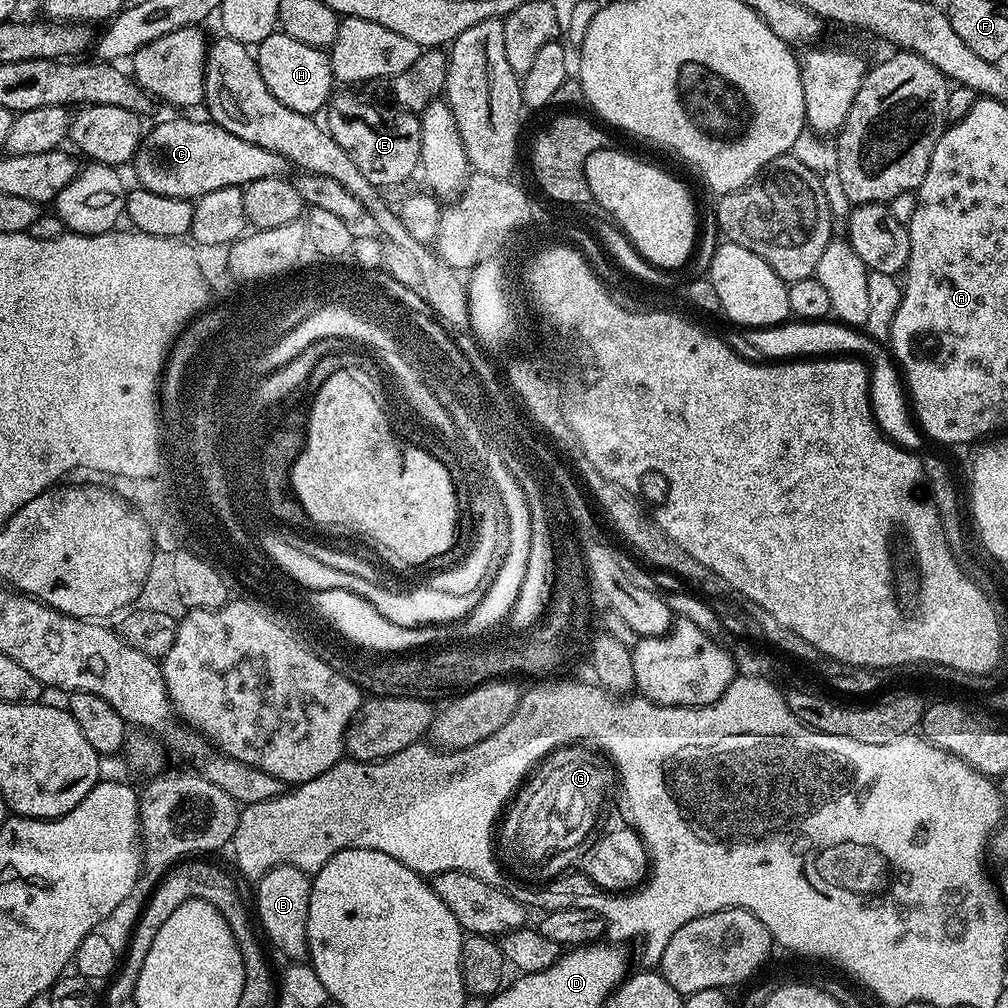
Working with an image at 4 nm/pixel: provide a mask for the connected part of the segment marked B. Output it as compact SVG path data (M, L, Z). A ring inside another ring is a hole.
M279 864L255 881L256 916L264 927L263 935L268 935L267 943L277 948L287 959L300 962L308 955L308 939L306 938L306 918L310 906L310 890L312 882L309 873L298 870L289 864Z

